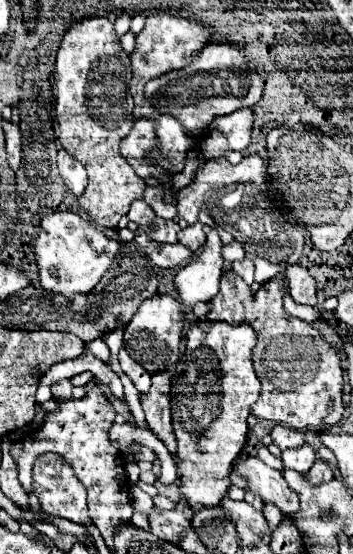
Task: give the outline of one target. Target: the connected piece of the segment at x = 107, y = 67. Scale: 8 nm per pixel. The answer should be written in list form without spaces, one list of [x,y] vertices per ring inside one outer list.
[[[88,17],[72,25],[60,41],[52,75],[56,87],[56,119],[60,129],[58,141],[88,171],[88,187],[84,195],[78,197],[88,217],[104,229],[116,229],[120,217],[128,213],[132,201],[144,199],[160,217],[172,219],[178,213],[176,193],[172,195],[172,201],[166,201],[164,189],[148,187],[118,153],[118,143],[132,129],[134,117],[130,117],[132,63],[130,55],[120,45],[114,23],[108,17]]]

